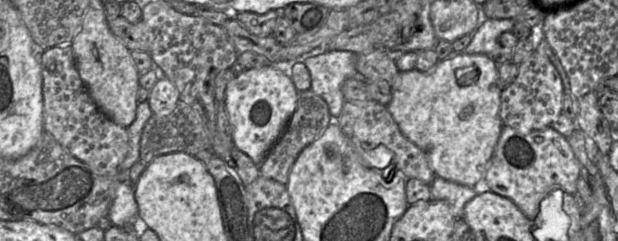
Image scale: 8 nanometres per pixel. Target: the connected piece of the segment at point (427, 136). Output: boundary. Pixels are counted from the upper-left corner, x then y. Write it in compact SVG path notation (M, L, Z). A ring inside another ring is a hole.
M454 51L451 57L439 61L429 72L420 72L417 69L399 71L392 88L392 100L387 108L403 135L426 154L436 176L474 187L484 178L502 132L501 91L498 84L498 64L491 56Z

